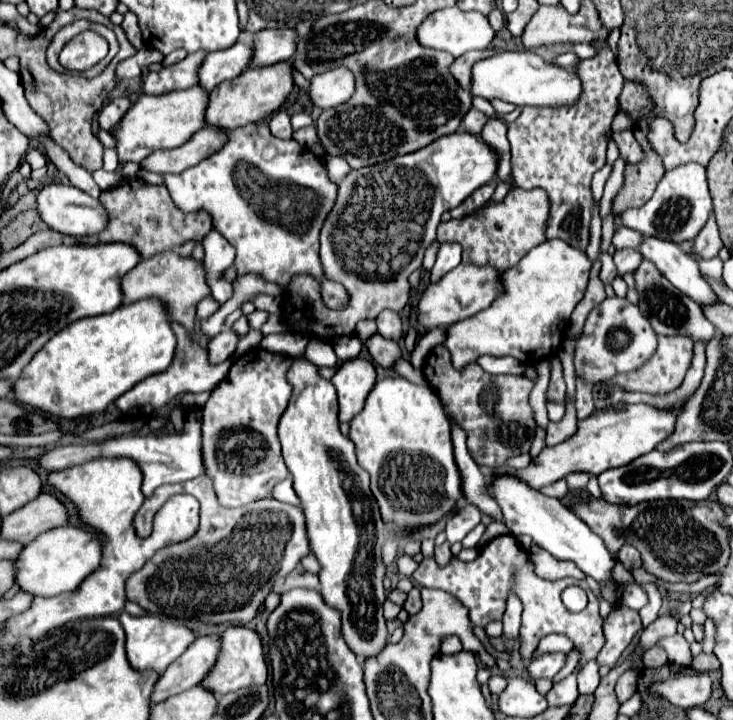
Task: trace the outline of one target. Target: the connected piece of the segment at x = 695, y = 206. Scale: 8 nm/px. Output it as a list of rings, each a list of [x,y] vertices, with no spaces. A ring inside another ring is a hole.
[[[688,163],[672,171],[666,171],[646,207],[624,211],[620,217],[622,223],[634,231],[640,231],[644,235],[656,235],[656,239],[668,239],[680,245],[684,241],[692,241],[702,231],[712,209],[714,207],[708,193],[706,169],[698,163]]]

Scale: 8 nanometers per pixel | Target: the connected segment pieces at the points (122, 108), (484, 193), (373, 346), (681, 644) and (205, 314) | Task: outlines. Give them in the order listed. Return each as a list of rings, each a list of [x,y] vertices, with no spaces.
[[[128,97],[110,99],[110,101],[102,107],[102,111],[100,111],[100,115],[98,115],[100,129],[112,131],[112,129],[120,123],[120,119],[126,115],[126,111],[128,111],[130,107],[132,107],[132,103],[128,101]]]
[[[494,179],[492,183],[488,183],[488,185],[484,185],[484,187],[480,187],[478,191],[474,191],[460,207],[456,207],[456,209],[452,209],[450,211],[450,215],[452,217],[466,217],[466,215],[470,215],[472,211],[476,211],[476,209],[480,209],[482,205],[486,205],[488,201],[490,201],[490,197],[492,197],[492,193],[494,193],[494,189],[496,189],[496,183],[498,183],[498,179]]]
[[[378,333],[366,343],[366,347],[368,347],[372,359],[384,369],[392,369],[394,363],[402,359],[402,349],[398,347],[398,343],[390,341],[390,339],[384,339]]]
[[[676,633],[673,636],[662,638],[657,645],[666,651],[670,663],[690,666],[693,656],[690,646],[682,634]]]
[[[204,299],[202,303],[198,303],[198,309],[196,309],[196,317],[202,321],[202,319],[208,319],[210,315],[214,315],[218,311],[218,303],[214,299]]]

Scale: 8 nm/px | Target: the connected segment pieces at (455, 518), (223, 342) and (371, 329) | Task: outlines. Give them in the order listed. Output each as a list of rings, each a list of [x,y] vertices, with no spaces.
[[[464,503],[458,507],[458,511],[446,521],[446,535],[448,535],[448,543],[456,543],[462,541],[482,519],[482,513],[478,511],[476,505],[472,503]]]
[[[230,329],[220,331],[216,337],[212,337],[208,341],[208,361],[212,365],[218,365],[218,363],[230,359],[236,349],[236,341],[238,341],[238,337],[234,331],[230,331]]]
[[[360,321],[358,327],[356,327],[356,335],[362,339],[362,343],[366,343],[374,333],[376,333],[376,323],[374,321]]]

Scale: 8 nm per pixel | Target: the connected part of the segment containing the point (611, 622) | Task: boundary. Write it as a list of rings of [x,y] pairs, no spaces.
[[[618,605],[606,619],[604,619],[604,635],[606,645],[598,655],[598,665],[608,665],[610,669],[618,665],[624,649],[630,645],[632,637],[642,629],[638,611],[630,611],[624,605]]]

